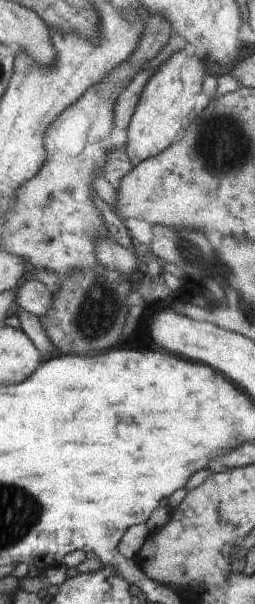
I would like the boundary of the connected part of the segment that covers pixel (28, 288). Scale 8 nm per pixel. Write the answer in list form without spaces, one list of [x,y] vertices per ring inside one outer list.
[[[38,279],[24,282],[16,292],[18,308],[40,319],[46,317],[53,306],[53,293]]]

